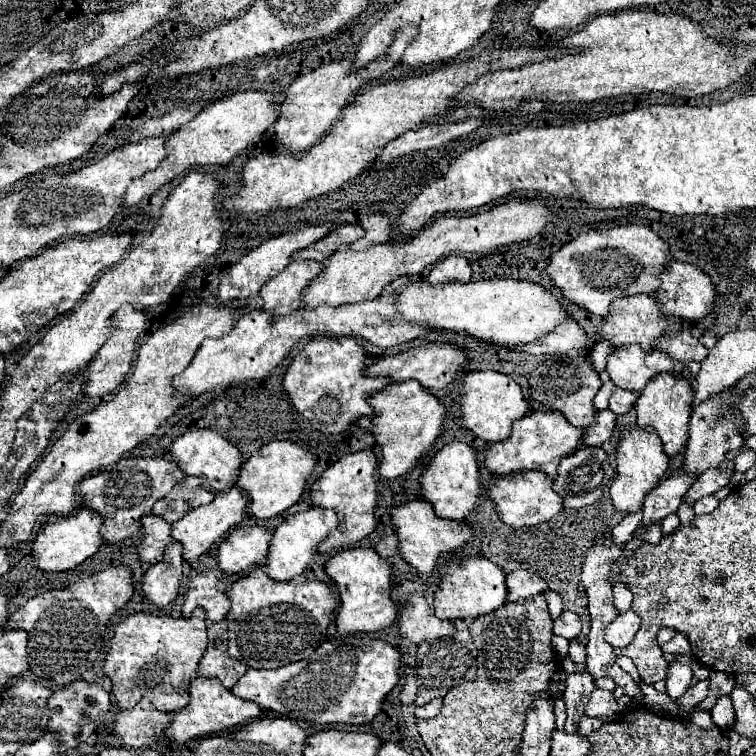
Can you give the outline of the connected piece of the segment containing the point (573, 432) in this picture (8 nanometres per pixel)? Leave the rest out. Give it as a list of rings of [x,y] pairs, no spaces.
[[[534,411],[514,423],[510,439],[492,443],[488,447],[484,463],[496,475],[544,471],[550,479],[556,479],[560,459],[564,459],[580,449],[584,433],[586,433],[584,429],[572,427],[572,423],[568,423],[564,413],[560,413],[560,411]]]

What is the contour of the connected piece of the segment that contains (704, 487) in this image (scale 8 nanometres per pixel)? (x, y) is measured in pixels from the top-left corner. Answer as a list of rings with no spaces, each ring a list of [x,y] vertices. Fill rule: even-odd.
[[[708,471],[704,475],[700,475],[694,485],[688,489],[688,493],[684,495],[684,501],[682,503],[688,503],[688,505],[694,505],[700,497],[706,497],[706,495],[712,495],[714,491],[718,491],[729,483],[733,472],[728,471]]]

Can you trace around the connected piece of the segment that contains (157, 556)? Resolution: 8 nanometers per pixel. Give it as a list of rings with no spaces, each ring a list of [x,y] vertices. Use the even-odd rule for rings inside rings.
[[[146,515],[142,519],[142,529],[144,529],[144,539],[138,547],[138,555],[142,561],[148,561],[148,563],[160,563],[164,561],[164,553],[166,553],[166,547],[174,541],[172,535],[170,535],[170,529],[172,529],[172,523],[168,523],[164,517],[160,515]]]

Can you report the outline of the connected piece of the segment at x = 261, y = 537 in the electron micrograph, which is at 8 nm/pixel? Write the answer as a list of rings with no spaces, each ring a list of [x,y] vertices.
[[[238,527],[218,549],[218,565],[224,573],[244,573],[254,565],[266,563],[272,531],[266,527]]]

